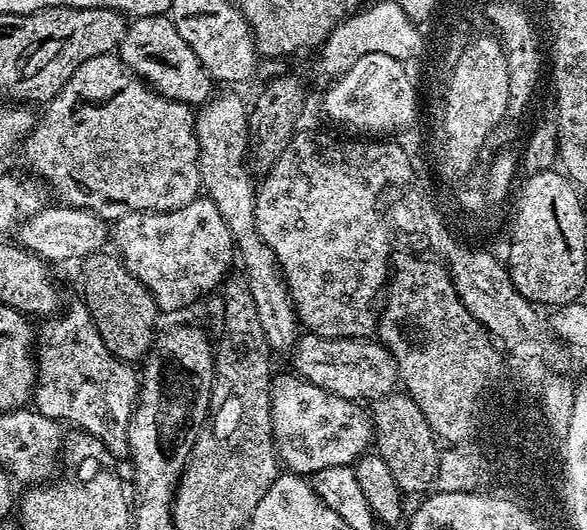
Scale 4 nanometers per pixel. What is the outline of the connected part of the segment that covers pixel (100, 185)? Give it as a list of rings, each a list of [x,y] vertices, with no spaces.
[[[116,55],[87,58],[87,62],[71,74],[63,90],[59,90],[59,94],[55,94],[44,108],[45,113],[36,117],[33,129],[23,141],[25,164],[34,177],[48,185],[51,192],[53,187],[62,205],[82,208],[112,222],[132,212],[170,212],[198,199],[202,187],[197,165],[194,109],[157,95]]]

